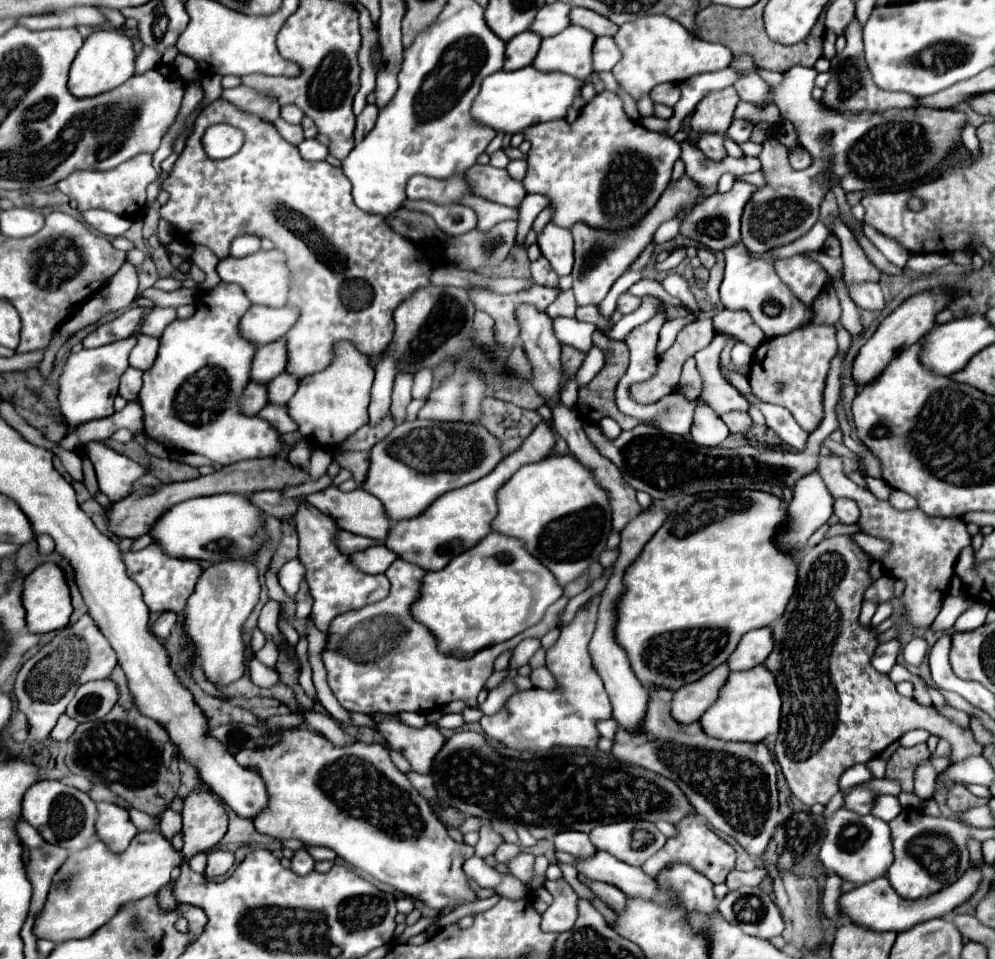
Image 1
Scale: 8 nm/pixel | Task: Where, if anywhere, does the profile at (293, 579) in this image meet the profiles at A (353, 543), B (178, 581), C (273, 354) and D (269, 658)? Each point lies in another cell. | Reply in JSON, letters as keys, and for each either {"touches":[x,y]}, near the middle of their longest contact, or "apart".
{"A":"apart","B":"apart","C":"apart","D":"apart"}

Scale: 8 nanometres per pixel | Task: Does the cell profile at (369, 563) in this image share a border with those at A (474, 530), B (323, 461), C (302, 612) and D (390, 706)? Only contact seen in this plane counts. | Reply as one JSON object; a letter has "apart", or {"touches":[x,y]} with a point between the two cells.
{"A":{"touches":[392,550]},"B":"apart","C":"apart","D":{"touches":[390,565]}}

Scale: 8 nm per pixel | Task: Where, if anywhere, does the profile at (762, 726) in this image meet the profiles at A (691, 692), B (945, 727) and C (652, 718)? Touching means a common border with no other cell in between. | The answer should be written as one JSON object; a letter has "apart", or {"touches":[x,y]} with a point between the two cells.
{"A":{"touches":[717,698]},"B":{"touches":[778,690]},"C":{"touches":[724,739]}}

